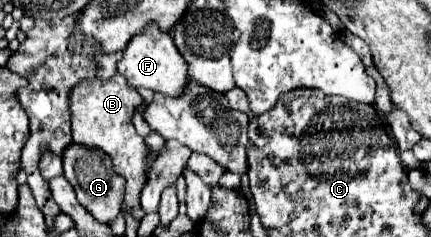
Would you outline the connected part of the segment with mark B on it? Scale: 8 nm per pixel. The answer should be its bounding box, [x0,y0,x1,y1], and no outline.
[71,74,149,220]

